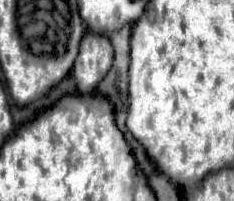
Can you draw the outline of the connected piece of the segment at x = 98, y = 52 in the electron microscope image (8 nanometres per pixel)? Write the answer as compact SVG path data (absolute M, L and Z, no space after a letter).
M93 32L85 34L81 40L81 52L77 54L77 64L73 66L73 76L79 94L91 94L99 80L109 72L113 62L113 46L109 36L97 36Z

